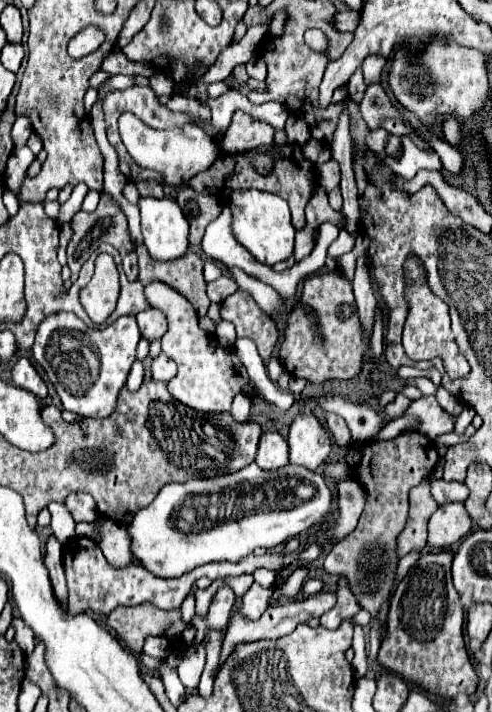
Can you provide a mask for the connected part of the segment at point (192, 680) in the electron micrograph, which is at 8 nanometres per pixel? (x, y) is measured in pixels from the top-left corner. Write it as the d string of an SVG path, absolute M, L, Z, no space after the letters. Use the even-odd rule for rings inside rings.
M203 643L189 647L187 653L183 655L183 659L177 667L177 673L179 673L179 679L185 685L185 689L189 689L189 691L197 689L201 673L203 673L203 659L205 659Z

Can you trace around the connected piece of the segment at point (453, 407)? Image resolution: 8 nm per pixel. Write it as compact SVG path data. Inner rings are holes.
M443 386L437 387L435 395L439 405L449 414L459 416L464 408L463 403L451 395Z

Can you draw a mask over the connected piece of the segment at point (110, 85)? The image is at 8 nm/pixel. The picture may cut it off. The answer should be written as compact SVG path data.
M113 75L113 77L109 77L109 81L103 85L103 87L99 87L99 99L103 99L109 91L113 91L113 89L129 89L129 87L133 87L135 85L135 81L131 79L131 77L125 77L125 75Z

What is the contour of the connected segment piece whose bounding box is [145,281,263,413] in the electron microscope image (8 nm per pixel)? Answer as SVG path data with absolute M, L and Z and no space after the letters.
M159 281L149 283L145 287L145 297L149 305L161 309L169 321L169 331L163 335L161 343L163 353L169 355L179 367L175 379L167 383L169 393L175 397L175 401L201 413L227 413L237 393L243 393L249 399L263 399L261 391L253 385L243 363L235 355L235 349L223 347L221 343L217 347L211 347L211 335L199 329L199 317L185 297L181 297L175 289Z

